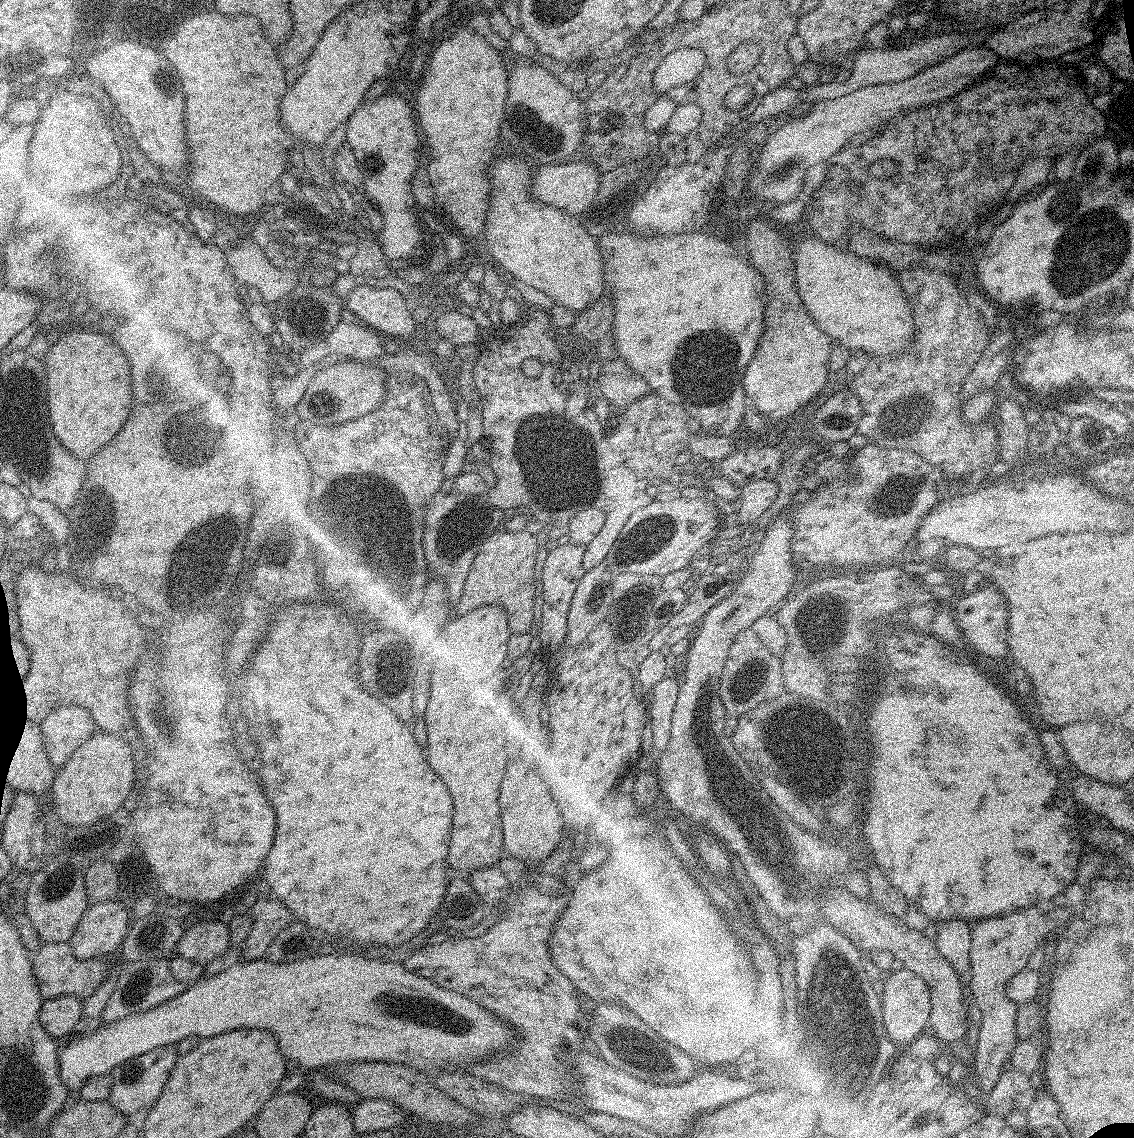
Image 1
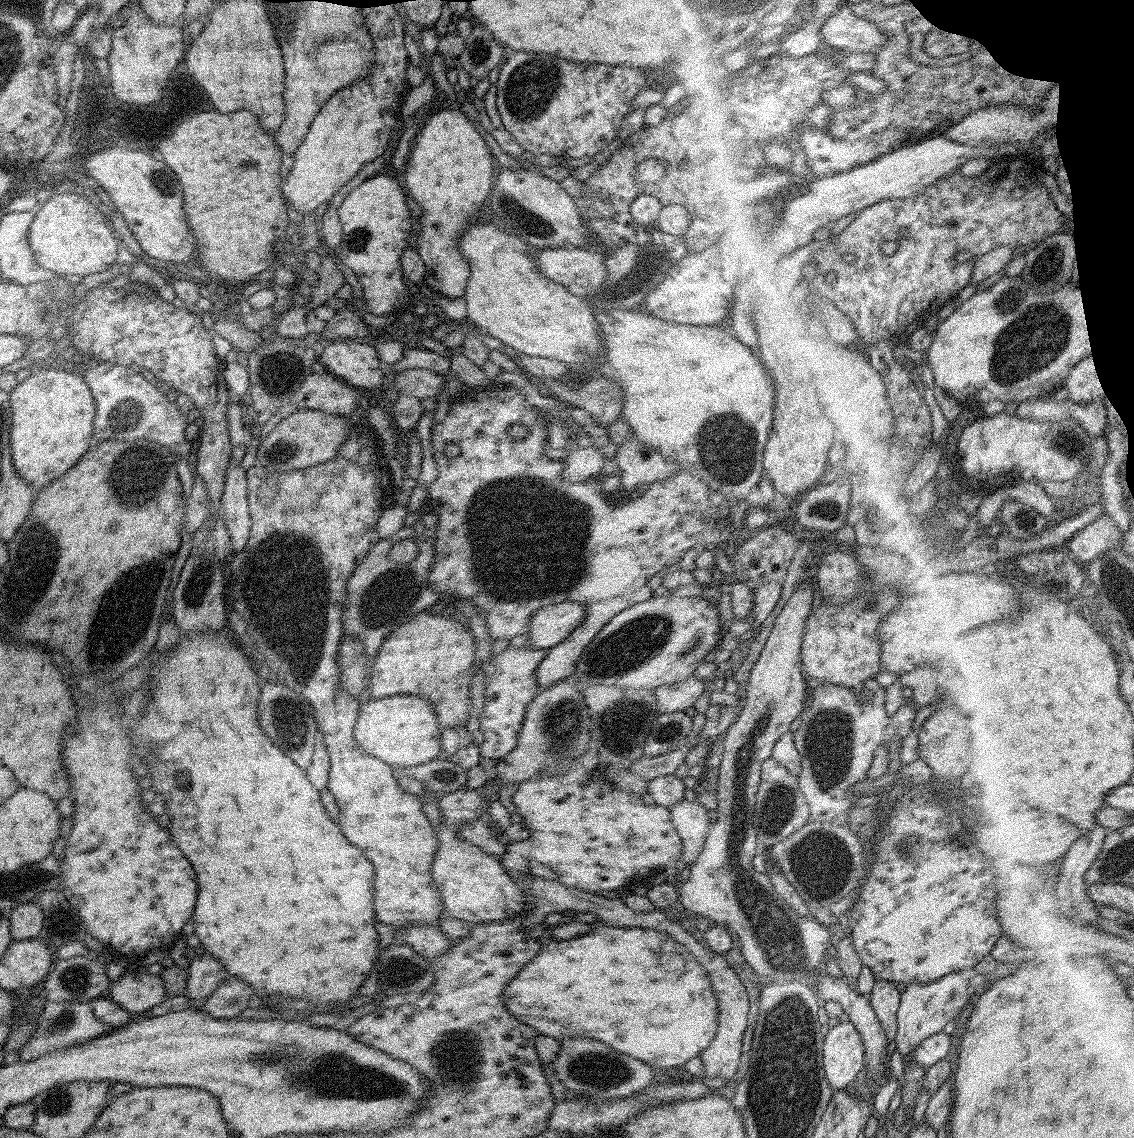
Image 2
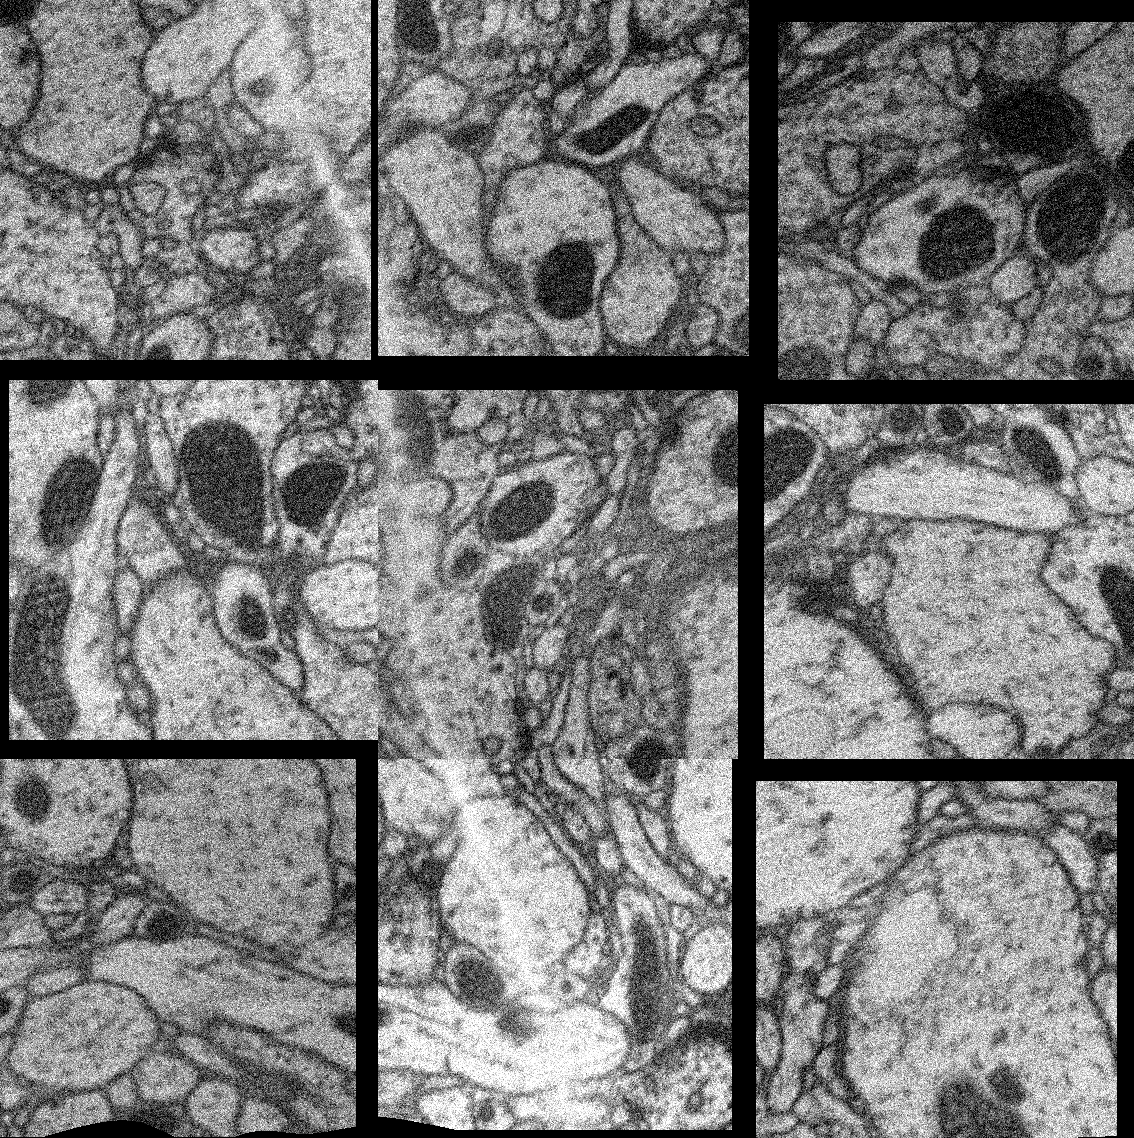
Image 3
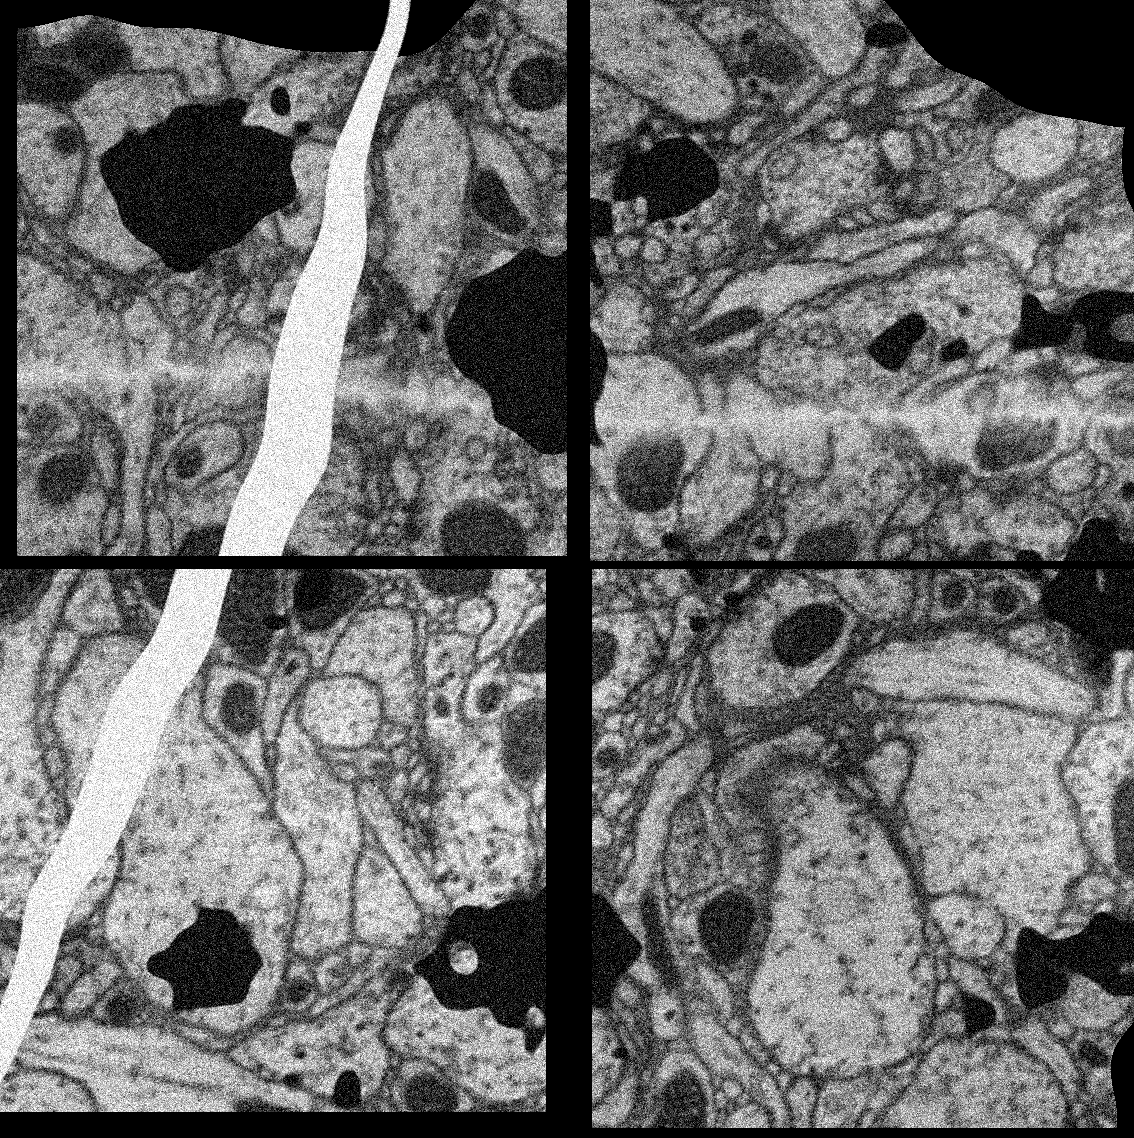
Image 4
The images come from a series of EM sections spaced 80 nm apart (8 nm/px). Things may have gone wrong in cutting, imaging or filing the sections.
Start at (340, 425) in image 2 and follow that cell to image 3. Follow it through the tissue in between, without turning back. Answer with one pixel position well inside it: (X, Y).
(167, 352)

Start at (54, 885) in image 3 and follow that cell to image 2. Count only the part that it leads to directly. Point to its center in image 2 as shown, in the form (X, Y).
(138, 991)

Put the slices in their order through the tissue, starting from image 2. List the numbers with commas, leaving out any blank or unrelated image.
2, 1, 4, 3

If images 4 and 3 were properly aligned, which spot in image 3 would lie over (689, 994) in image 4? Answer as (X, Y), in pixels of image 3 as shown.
(624, 821)

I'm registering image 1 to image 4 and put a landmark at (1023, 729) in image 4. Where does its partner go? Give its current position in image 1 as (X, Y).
(1118, 559)

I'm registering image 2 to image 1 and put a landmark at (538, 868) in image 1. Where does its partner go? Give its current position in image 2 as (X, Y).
(496, 932)

